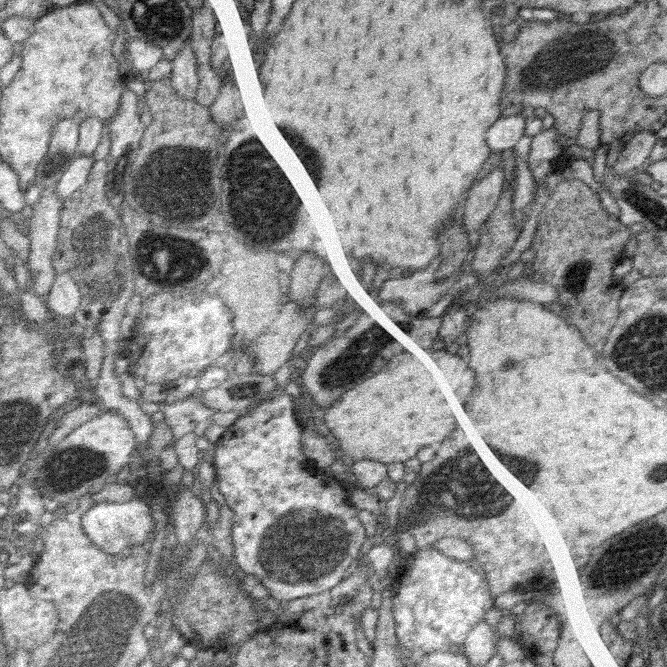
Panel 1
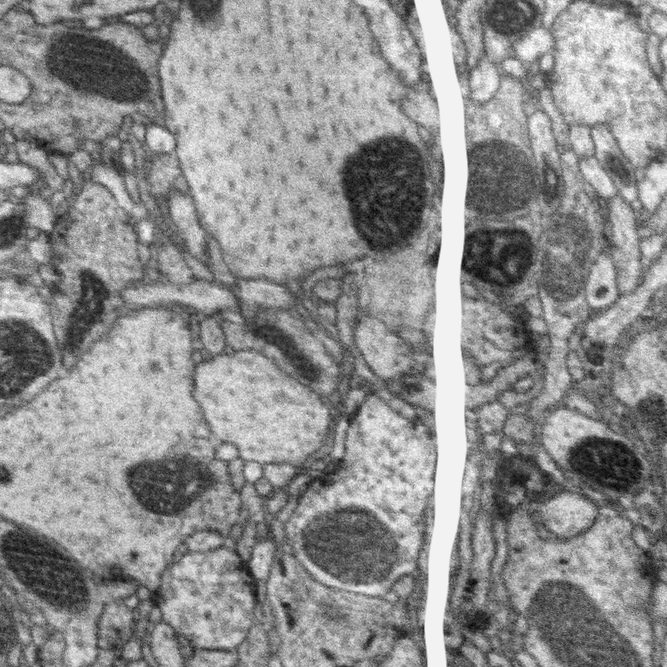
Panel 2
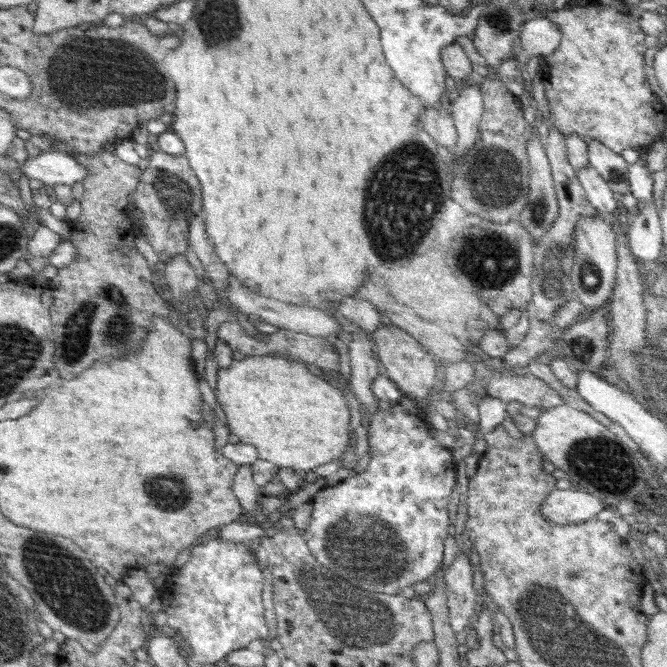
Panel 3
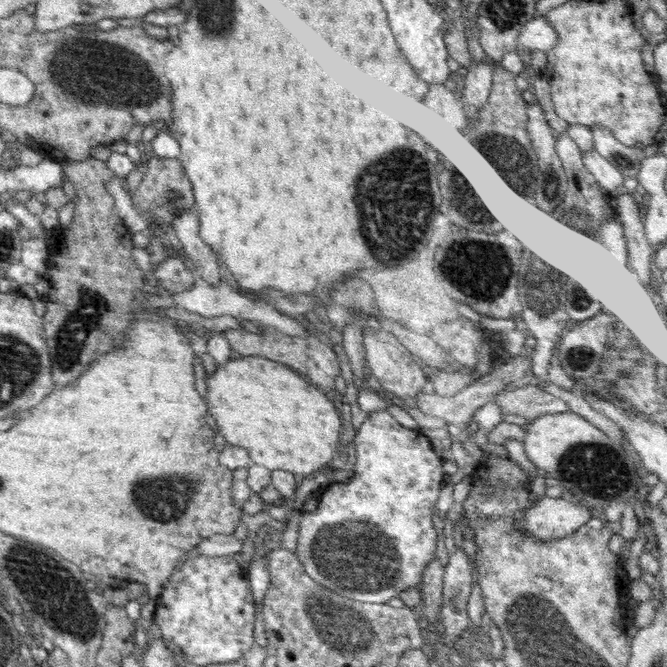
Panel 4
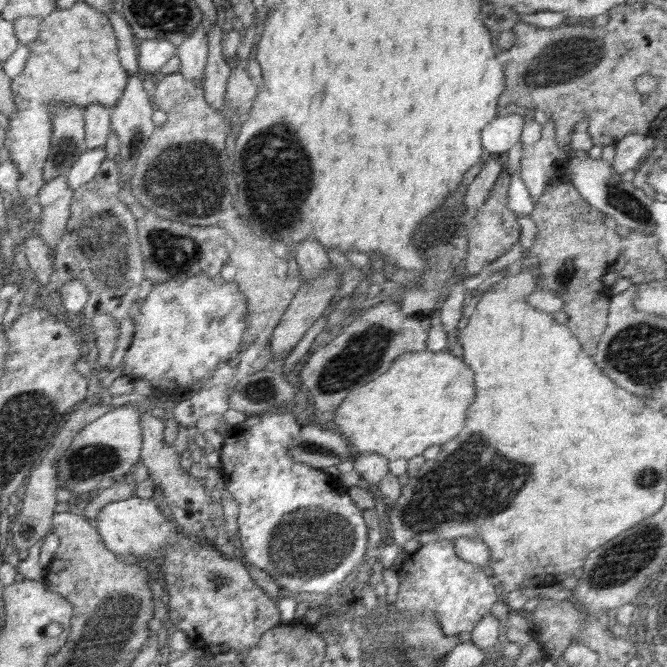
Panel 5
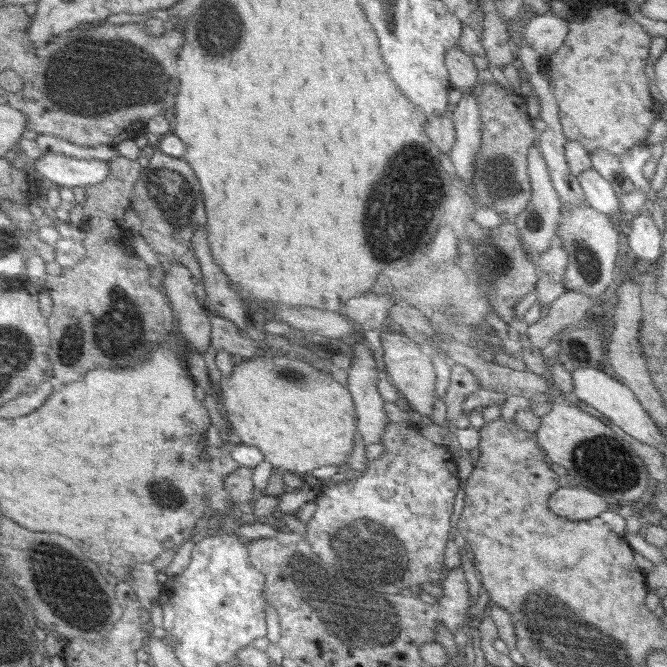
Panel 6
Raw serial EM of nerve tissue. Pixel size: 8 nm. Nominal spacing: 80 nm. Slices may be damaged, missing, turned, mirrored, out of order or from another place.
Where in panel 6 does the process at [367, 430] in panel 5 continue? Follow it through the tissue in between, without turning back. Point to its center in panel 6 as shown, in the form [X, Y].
[300, 420]

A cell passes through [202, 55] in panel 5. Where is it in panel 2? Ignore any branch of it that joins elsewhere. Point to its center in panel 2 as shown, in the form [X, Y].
[485, 79]

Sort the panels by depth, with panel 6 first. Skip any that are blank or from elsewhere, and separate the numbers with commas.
6, 3, 4, 2, 1, 5

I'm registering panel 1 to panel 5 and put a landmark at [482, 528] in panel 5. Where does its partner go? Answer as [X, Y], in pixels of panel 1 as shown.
[476, 532]

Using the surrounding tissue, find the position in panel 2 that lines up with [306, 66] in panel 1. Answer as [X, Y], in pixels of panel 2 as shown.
[353, 71]

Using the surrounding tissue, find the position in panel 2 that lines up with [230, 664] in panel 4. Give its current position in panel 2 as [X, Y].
[227, 652]

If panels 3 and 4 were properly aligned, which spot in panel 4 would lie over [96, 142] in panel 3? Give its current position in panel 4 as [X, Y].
[91, 148]

